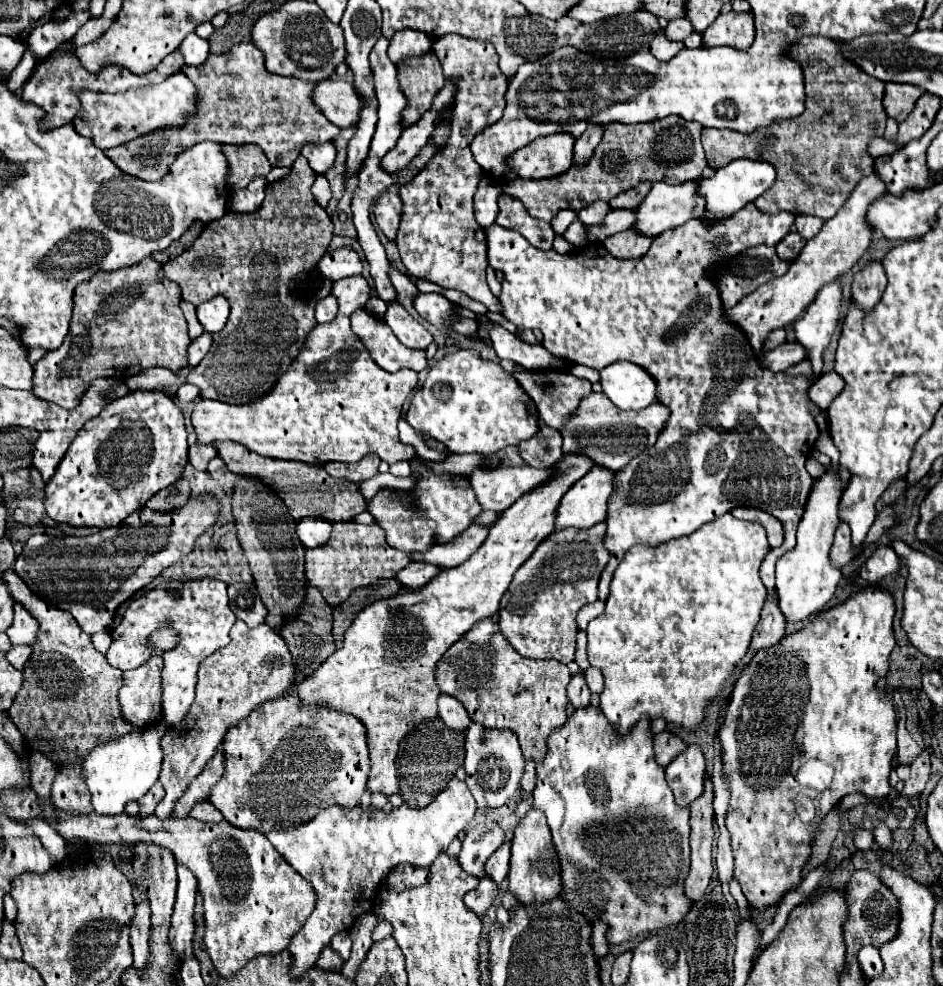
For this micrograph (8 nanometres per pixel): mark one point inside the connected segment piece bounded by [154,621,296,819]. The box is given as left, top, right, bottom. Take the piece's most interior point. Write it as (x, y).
(256, 666)

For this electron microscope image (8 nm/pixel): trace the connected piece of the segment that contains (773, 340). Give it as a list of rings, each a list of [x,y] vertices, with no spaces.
[[[776,329],[768,335],[768,339],[764,341],[764,351],[772,351],[774,347],[782,345],[786,341],[786,331],[784,329]]]

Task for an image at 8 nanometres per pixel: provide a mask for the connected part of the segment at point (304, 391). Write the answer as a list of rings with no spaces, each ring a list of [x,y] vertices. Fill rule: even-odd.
[[[352,275],[348,279],[334,281],[332,293],[338,297],[338,315],[334,321],[318,325],[310,335],[296,357],[296,361],[290,365],[288,373],[278,379],[274,389],[264,395],[262,399],[248,403],[248,405],[228,405],[222,401],[212,399],[200,399],[194,405],[192,411],[192,427],[196,431],[200,445],[210,445],[216,441],[234,441],[250,451],[274,457],[274,459],[292,459],[302,461],[310,465],[324,465],[330,461],[342,461],[342,463],[356,463],[364,455],[374,453],[386,463],[396,461],[410,461],[416,457],[414,447],[404,445],[398,439],[398,419],[400,409],[412,389],[418,383],[418,373],[410,369],[400,369],[398,373],[382,371],[370,357],[368,349],[362,345],[362,341],[354,335],[352,341],[352,329],[350,329],[350,315],[364,307],[368,301],[368,281],[362,275]]]

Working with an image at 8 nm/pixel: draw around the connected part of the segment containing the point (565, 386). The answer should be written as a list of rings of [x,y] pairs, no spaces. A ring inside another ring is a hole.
[[[500,361],[502,369],[516,377],[516,381],[522,385],[522,388],[530,398],[538,405],[538,413],[540,417],[546,421],[548,427],[562,427],[564,421],[570,417],[572,409],[578,407],[580,399],[592,393],[592,383],[586,379],[578,379],[568,371],[552,371],[552,369],[544,369],[544,371],[518,371],[514,361]]]

